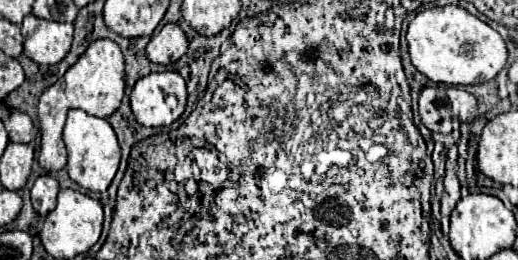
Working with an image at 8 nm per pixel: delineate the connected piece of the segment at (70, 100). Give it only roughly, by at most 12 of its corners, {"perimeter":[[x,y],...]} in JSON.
{"perimeter":[[94,41],[38,103],[40,167],[66,167],[70,109],[110,117],[124,97],[124,57]]}

